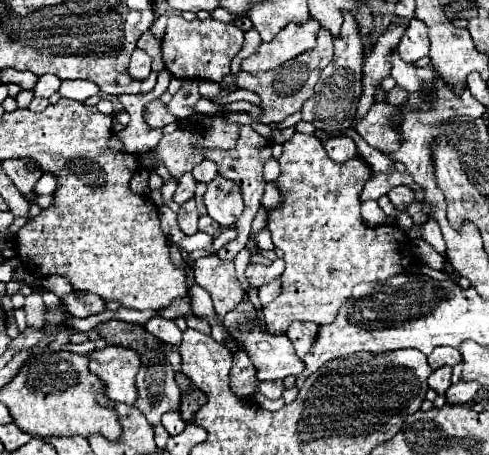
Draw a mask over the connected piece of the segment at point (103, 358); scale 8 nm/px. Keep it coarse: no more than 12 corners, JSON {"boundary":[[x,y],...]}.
{"boundary":[[108,345],[90,355],[104,395],[138,399],[138,353]]}

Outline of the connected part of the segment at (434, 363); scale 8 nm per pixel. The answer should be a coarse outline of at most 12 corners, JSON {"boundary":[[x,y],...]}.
{"boundary":[[436,347],[428,355],[432,369],[462,363],[454,347]]}

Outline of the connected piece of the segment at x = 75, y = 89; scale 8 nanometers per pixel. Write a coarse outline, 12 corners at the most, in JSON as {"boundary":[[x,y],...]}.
{"boundary":[[62,81],[60,97],[84,101],[98,93],[90,81]]}

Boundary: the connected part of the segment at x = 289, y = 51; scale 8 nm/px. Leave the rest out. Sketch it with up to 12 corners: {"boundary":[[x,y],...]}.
{"boundary":[[320,23],[286,25],[242,61],[242,71],[270,71],[316,45]]}

